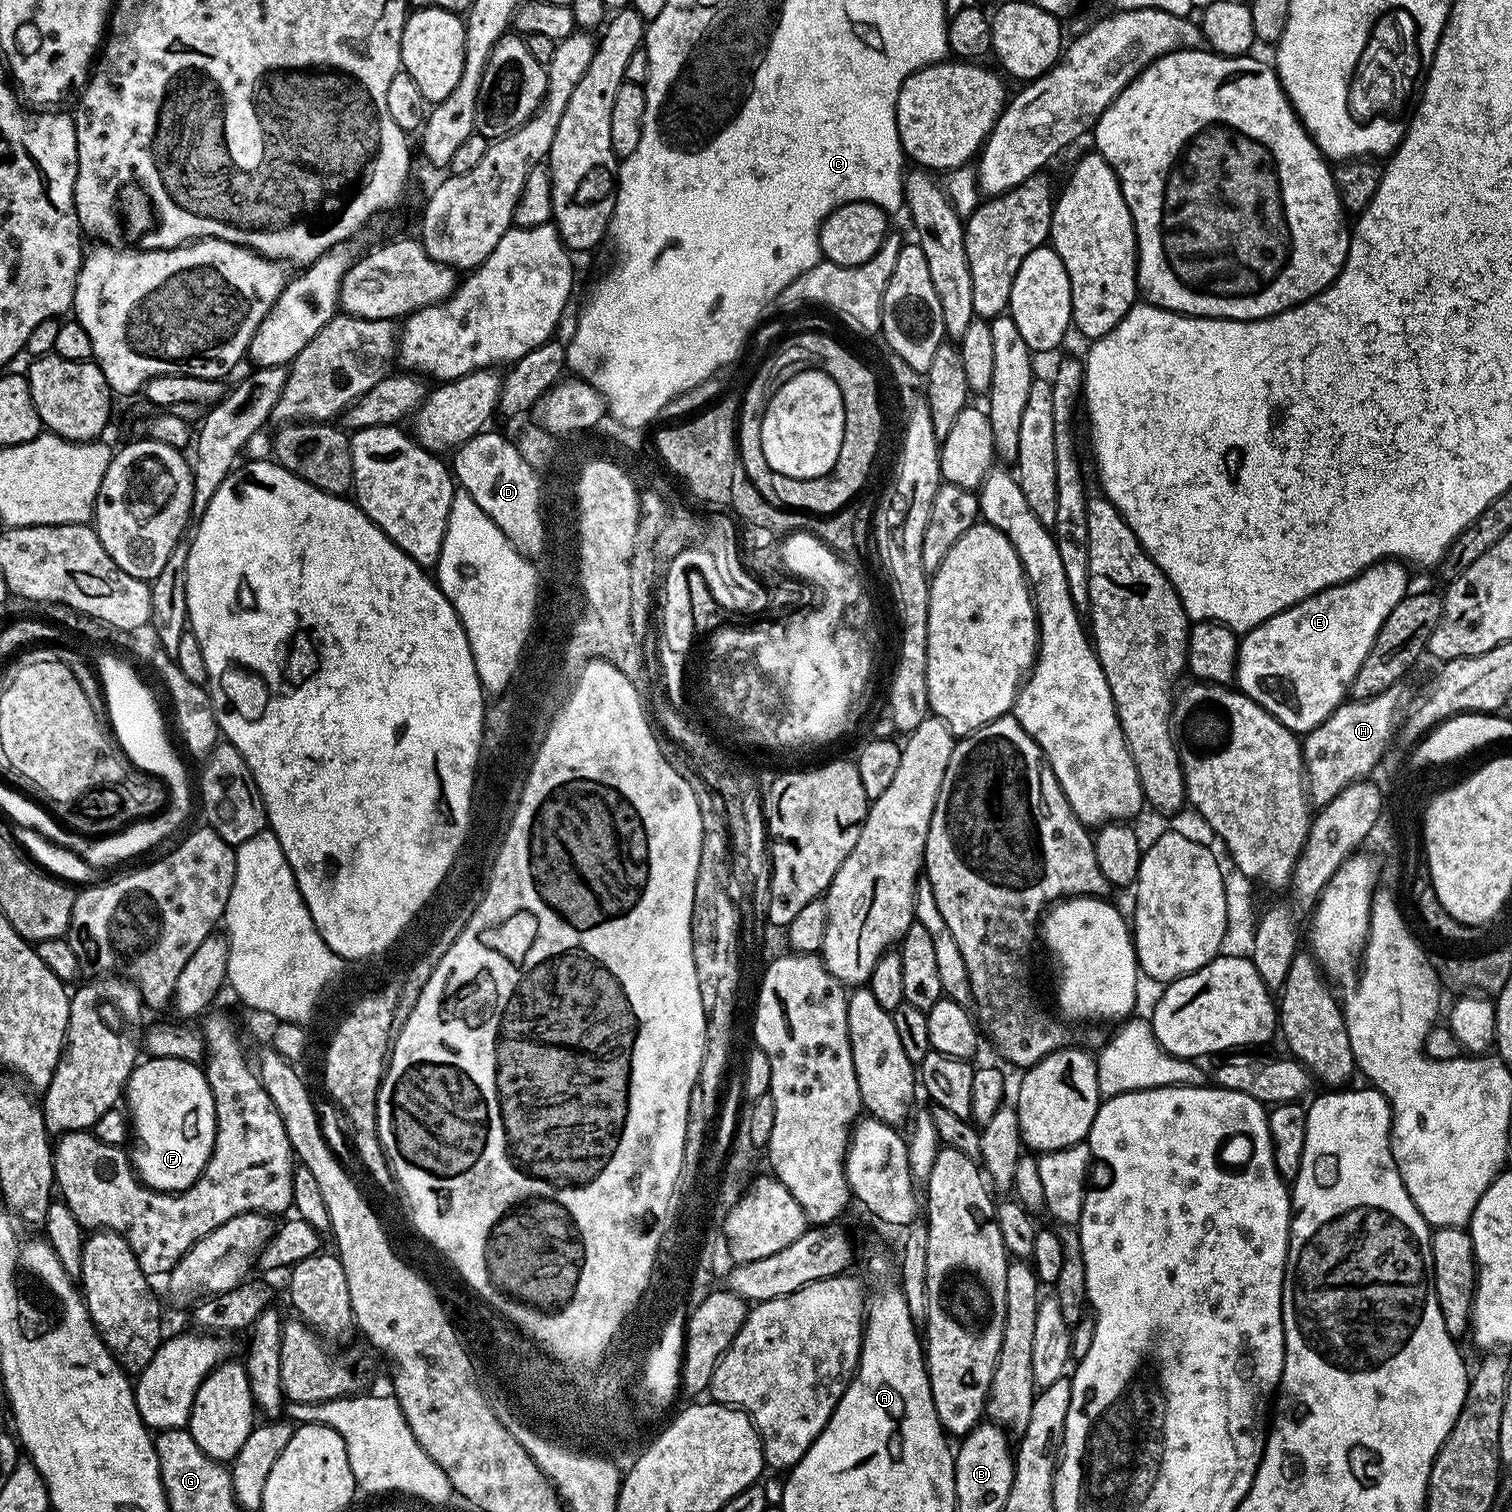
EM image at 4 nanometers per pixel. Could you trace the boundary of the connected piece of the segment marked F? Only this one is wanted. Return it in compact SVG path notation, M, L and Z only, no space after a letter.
M178 1058L141 1059L128 1079L126 1111L130 1117L130 1136L132 1139L130 1144L130 1159L132 1167L136 1169L136 1174L140 1178L140 1183L143 1184L145 1188L153 1188L155 1192L171 1192L173 1194L185 1192L202 1174L206 1162L212 1156L212 1147L216 1141L216 1094L213 1085L206 1075L205 1069L201 1067L201 1065L182 1062Z

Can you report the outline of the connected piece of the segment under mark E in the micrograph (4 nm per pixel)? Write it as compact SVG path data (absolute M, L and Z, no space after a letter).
M1379 560L1354 578L1274 614L1274 618L1257 628L1249 628L1243 633L1236 654L1234 680L1239 691L1278 718L1291 732L1307 734L1317 728L1339 704L1345 703L1362 662L1366 662L1366 654L1370 654L1386 618L1390 618L1390 610L1408 595L1407 570L1399 560Z

